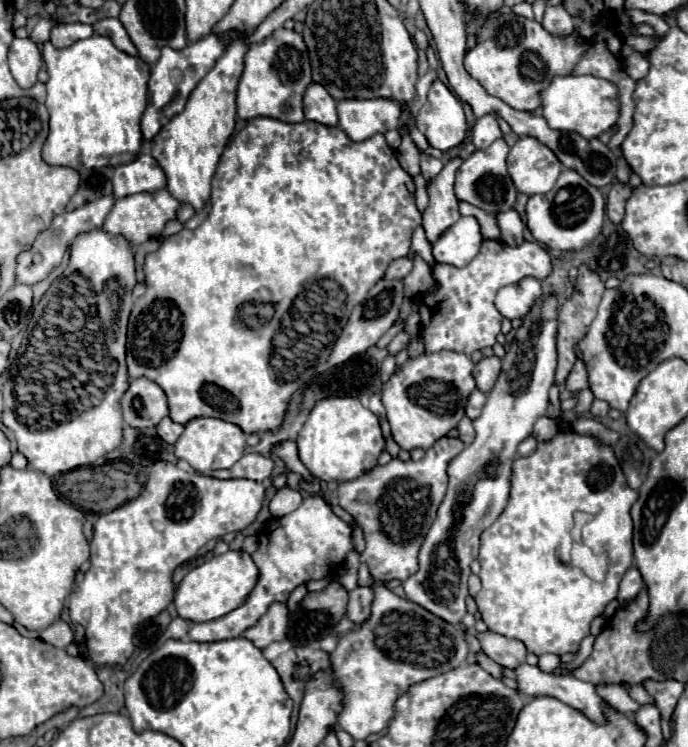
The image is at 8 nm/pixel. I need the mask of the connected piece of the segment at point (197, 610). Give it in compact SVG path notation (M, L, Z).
M229 550L221 556L215 556L209 562L193 568L177 586L175 590L177 614L191 622L207 622L221 618L243 604L247 594L255 588L257 578L259 578L259 570L247 552Z

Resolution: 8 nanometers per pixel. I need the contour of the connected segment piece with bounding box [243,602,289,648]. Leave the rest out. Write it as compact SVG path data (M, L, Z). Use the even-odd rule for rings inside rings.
M273 602L269 610L259 618L255 626L243 632L247 640L251 640L257 648L265 648L271 642L285 640L287 634L287 604L285 602Z

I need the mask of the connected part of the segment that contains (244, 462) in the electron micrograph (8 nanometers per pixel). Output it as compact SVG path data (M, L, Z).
M245 454L231 468L219 470L219 472L207 472L207 476L221 478L221 480L225 480L225 478L251 478L255 482L263 482L265 478L271 476L271 472L273 472L271 458L263 458L259 454Z

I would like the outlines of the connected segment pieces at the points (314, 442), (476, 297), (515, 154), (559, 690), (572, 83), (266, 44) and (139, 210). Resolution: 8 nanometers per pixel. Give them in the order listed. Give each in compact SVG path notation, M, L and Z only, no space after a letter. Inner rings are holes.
M331 396L313 406L297 436L297 448L301 462L317 480L345 482L355 480L377 466L379 454L385 448L385 440L377 416L365 408L359 398Z
M483 240L479 254L463 268L433 262L431 274L435 280L435 290L419 294L415 298L415 302L419 304L419 314L421 314L421 340L423 340L423 344L427 340L425 354L435 354L439 350L453 350L453 352L471 354L475 350L483 350L487 346L493 346L497 342L497 334L501 332L501 320L503 320L503 316L499 314L499 310L493 304L497 290L507 286L507 284L517 284L519 278L527 278L527 276L541 282L551 274L551 270L553 270L553 266L551 266L549 252L539 242L527 242L527 240L521 246L507 246L501 240ZM423 306L429 310L431 316L423 316Z
M521 136L507 156L507 168L517 192L533 196L547 194L555 186L563 164L539 140Z
M519 664L515 668L517 692L525 698L533 696L553 696L589 716L593 722L605 722L603 718L603 698L595 692L595 686L583 682L571 674L551 674L543 672L539 666Z
M557 76L551 84L539 94L541 114L547 120L551 130L577 132L583 138L591 140L607 132L619 118L619 100L615 84L597 78L597 76Z
M279 28L245 52L245 70L237 86L237 114L243 120L267 116L291 124L303 122L303 92L309 84L311 66L303 38L293 30Z
M165 188L157 192L141 192L141 194L117 200L101 228L113 236L123 236L131 246L139 246L149 238L159 236L163 232L163 226L175 218L175 212L179 206L181 204Z

